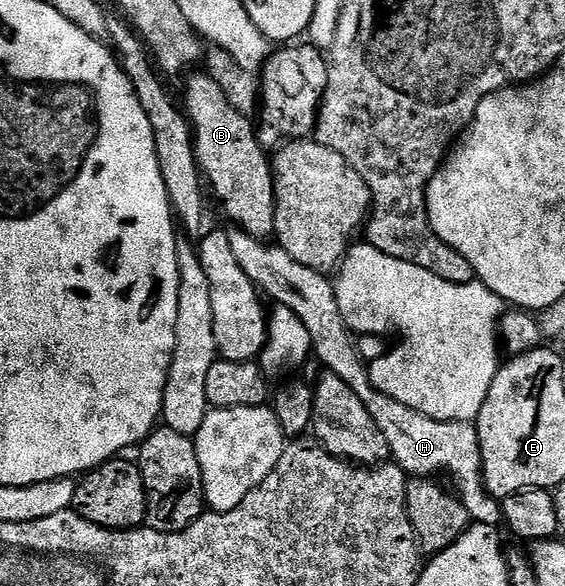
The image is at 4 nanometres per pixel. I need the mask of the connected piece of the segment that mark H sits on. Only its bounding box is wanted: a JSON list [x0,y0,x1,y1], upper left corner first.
[229,229,502,527]

